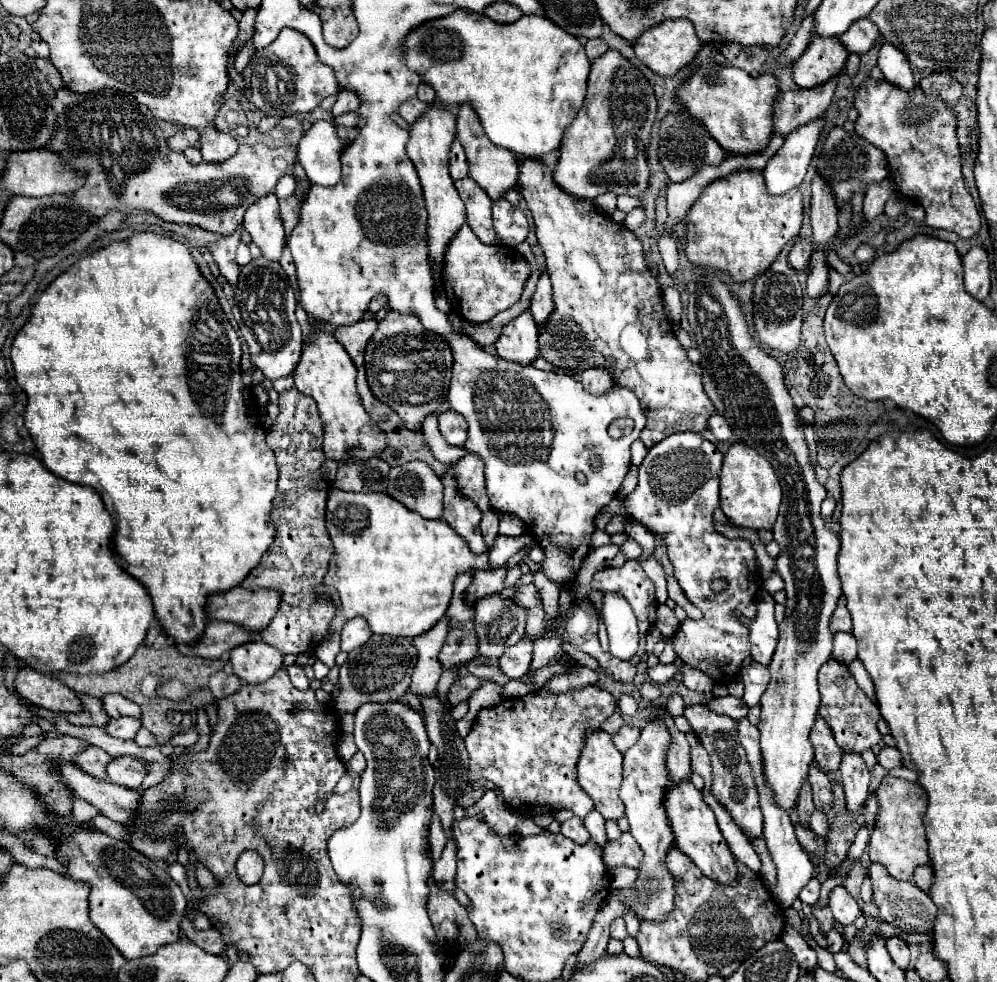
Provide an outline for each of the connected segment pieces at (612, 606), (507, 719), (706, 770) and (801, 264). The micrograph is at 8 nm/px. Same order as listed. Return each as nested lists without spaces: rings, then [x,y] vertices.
[[[602,592],[600,608],[594,604],[594,600],[588,602],[592,604],[598,620],[602,620],[606,626],[610,652],[622,660],[632,658],[638,650],[638,626],[636,616],[624,596],[618,592]]]
[[[584,686],[584,688],[572,688],[562,694],[554,694],[550,690],[540,690],[536,694],[528,694],[522,698],[504,698],[496,706],[482,708],[472,724],[470,734],[466,736],[466,750],[468,750],[468,778],[478,780],[486,778],[494,782],[504,798],[506,804],[516,810],[524,812],[528,818],[532,818],[538,812],[526,812],[526,810],[544,810],[544,812],[556,812],[556,810],[570,810],[574,816],[584,818],[590,810],[594,810],[592,798],[580,788],[576,780],[576,764],[580,758],[580,752],[584,748],[586,734],[600,728],[600,724],[614,714],[618,708],[616,698],[598,688],[598,686]]]
[[[686,734],[688,736],[688,742],[690,742],[690,748],[692,748],[692,770],[698,772],[702,778],[704,778],[704,788],[710,788],[712,784],[712,768],[710,768],[710,758],[708,758],[708,752],[704,750],[704,746],[700,744],[700,740],[696,738],[696,734]]]
[[[796,238],[790,254],[788,254],[788,260],[792,264],[794,270],[806,270],[810,266],[810,258],[812,258],[812,244],[806,242],[804,238]]]

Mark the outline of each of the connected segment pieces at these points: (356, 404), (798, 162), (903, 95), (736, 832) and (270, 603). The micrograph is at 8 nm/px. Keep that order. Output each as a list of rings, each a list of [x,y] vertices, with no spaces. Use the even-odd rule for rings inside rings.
[[[314,330],[310,342],[304,344],[302,358],[298,368],[294,370],[296,388],[312,396],[318,406],[320,420],[324,424],[324,456],[334,462],[366,462],[370,458],[380,456],[386,450],[386,436],[378,428],[378,424],[364,410],[358,390],[356,390],[356,366],[352,364],[348,352],[340,344],[336,344],[332,334],[322,334]]]
[[[816,118],[786,136],[784,146],[768,160],[764,168],[768,194],[784,194],[798,188],[816,152],[818,138],[824,130],[824,120]]]
[[[868,78],[854,96],[854,106],[858,110],[856,120],[856,134],[866,138],[868,142],[882,148],[882,152],[888,158],[890,164],[890,176],[896,182],[896,188],[900,194],[918,200],[924,206],[926,212],[926,226],[930,228],[942,228],[956,232],[960,238],[972,238],[980,230],[980,214],[976,210],[976,204],[966,190],[962,172],[960,172],[960,146],[956,138],[956,114],[946,106],[944,100],[924,94],[922,90],[906,92],[886,80],[878,82],[874,78]]]
[[[702,790],[702,796],[704,796],[704,802],[712,808],[714,816],[716,816],[716,820],[718,820],[718,826],[720,826],[720,830],[722,830],[722,834],[724,834],[730,850],[732,850],[732,854],[734,854],[742,864],[746,864],[750,870],[758,872],[758,870],[760,870],[760,858],[758,858],[758,854],[754,852],[752,842],[748,840],[748,836],[746,836],[746,834],[740,830],[740,826],[732,820],[730,812],[712,796],[712,792]]]
[[[240,586],[226,594],[222,592],[216,598],[218,600],[208,606],[212,618],[230,620],[254,632],[260,632],[270,624],[282,600],[278,590],[246,590]]]

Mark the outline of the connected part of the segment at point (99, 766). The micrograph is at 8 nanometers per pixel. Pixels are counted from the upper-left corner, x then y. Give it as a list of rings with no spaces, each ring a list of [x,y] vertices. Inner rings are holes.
[[[92,746],[90,750],[80,752],[76,762],[78,762],[78,768],[88,772],[90,776],[94,776],[98,780],[106,780],[106,766],[110,760],[112,760],[112,756],[108,756],[102,748]]]

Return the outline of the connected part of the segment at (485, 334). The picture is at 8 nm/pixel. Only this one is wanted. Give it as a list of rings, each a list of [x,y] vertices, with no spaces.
[[[522,242],[522,244],[518,246],[518,252],[526,256],[526,260],[528,260],[528,264],[530,264],[530,268],[532,268],[530,278],[528,278],[528,282],[526,282],[526,288],[524,288],[522,296],[520,296],[520,300],[518,300],[512,308],[508,308],[508,310],[496,314],[496,316],[494,316],[490,322],[486,322],[486,324],[472,324],[472,322],[468,322],[468,320],[462,320],[464,332],[466,332],[468,336],[472,336],[472,340],[476,340],[480,346],[494,344],[494,342],[498,340],[498,336],[500,336],[500,330],[502,330],[510,320],[514,320],[518,314],[522,314],[526,308],[530,308],[530,300],[532,300],[532,294],[534,294],[534,290],[536,290],[536,284],[538,284],[538,278],[540,278],[540,272],[542,272],[542,270],[538,268],[536,256],[534,256],[534,252],[532,252],[532,248],[530,248],[528,242]]]

